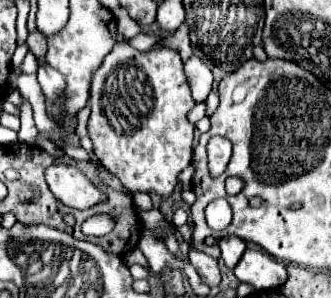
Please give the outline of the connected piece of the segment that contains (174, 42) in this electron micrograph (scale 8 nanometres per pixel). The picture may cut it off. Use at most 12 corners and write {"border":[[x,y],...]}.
{"border":[[182,24],[162,44],[186,62],[192,56],[188,26]]}

